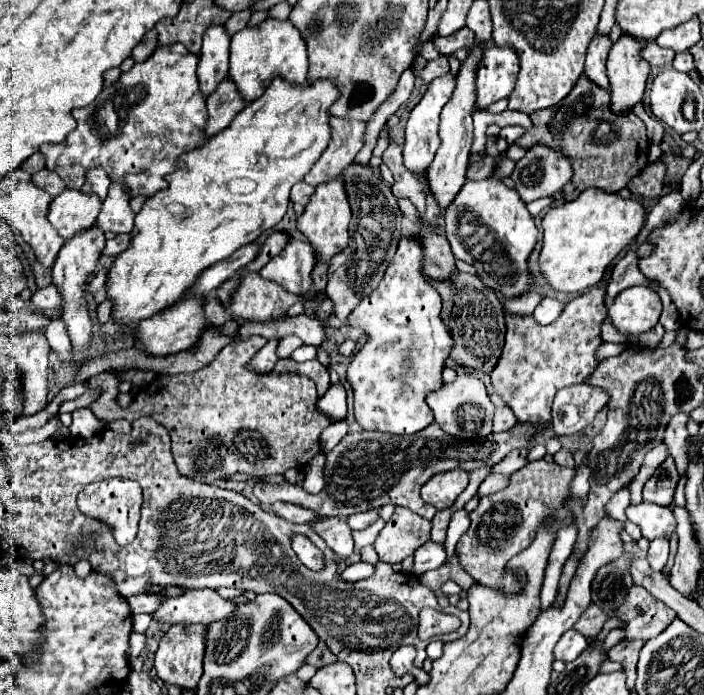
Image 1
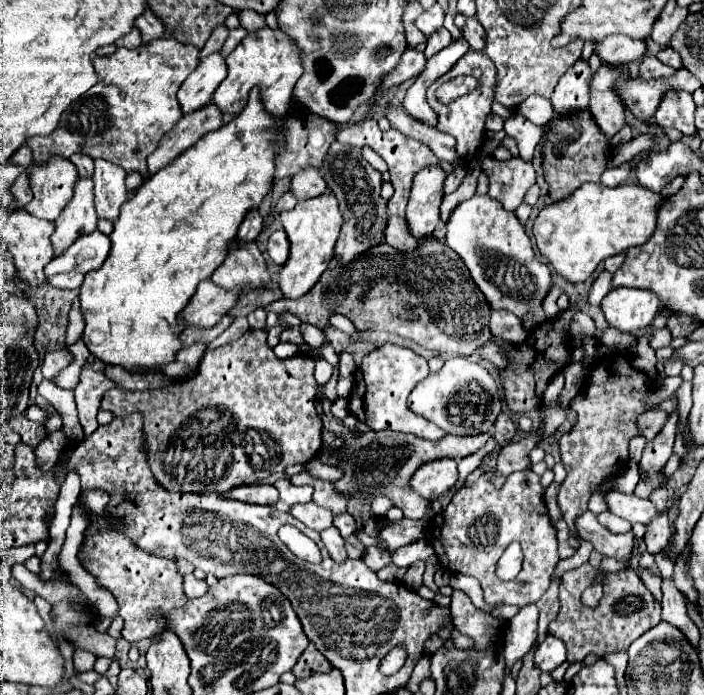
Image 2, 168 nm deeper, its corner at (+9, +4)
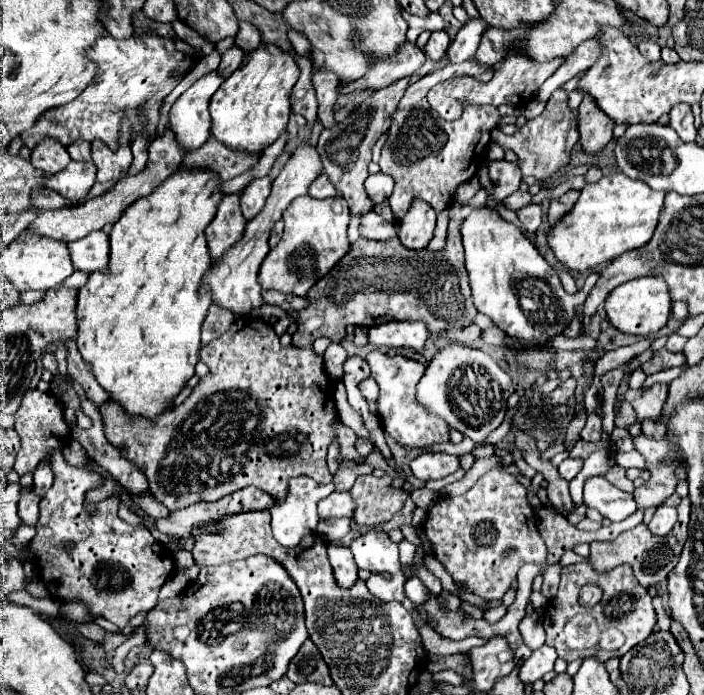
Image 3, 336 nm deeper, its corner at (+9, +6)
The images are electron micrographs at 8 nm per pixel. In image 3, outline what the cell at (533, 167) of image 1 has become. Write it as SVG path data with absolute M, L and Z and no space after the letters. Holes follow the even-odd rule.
M488 161L488 177L494 185L492 195L488 197L488 205L496 207L496 203L502 203L508 195L516 193L522 183L522 171L516 163L510 161Z

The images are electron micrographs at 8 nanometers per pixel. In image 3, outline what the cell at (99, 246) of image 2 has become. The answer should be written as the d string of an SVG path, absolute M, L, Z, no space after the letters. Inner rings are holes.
M92 231L84 239L68 243L74 269L84 273L106 271L108 263L108 235L104 231Z

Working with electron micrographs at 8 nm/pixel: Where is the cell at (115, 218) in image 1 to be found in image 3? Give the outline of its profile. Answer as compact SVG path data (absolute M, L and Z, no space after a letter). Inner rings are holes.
M122 139L122 145L118 153L110 153L102 141L92 141L92 161L96 163L96 181L118 181L126 175L130 163L132 163L132 153L130 145L126 139Z

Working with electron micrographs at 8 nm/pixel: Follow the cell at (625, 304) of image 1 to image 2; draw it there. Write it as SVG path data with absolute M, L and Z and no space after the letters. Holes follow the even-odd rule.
M618 287L602 299L600 307L610 327L622 333L636 333L654 321L660 311L660 299L646 289Z

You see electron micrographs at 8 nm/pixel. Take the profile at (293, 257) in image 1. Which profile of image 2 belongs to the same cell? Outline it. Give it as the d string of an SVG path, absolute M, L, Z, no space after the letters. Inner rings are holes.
M284 229L274 231L270 235L270 241L268 241L268 255L274 259L276 265L284 265L286 263L288 249L290 249L290 243L288 243L288 237L286 237Z

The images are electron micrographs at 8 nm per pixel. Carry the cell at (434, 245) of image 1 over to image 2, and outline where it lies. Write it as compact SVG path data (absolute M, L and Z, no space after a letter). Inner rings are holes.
M394 215L388 217L386 231L384 231L384 241L398 251L412 251L418 245L418 241L412 239L406 221L402 217L394 217Z

